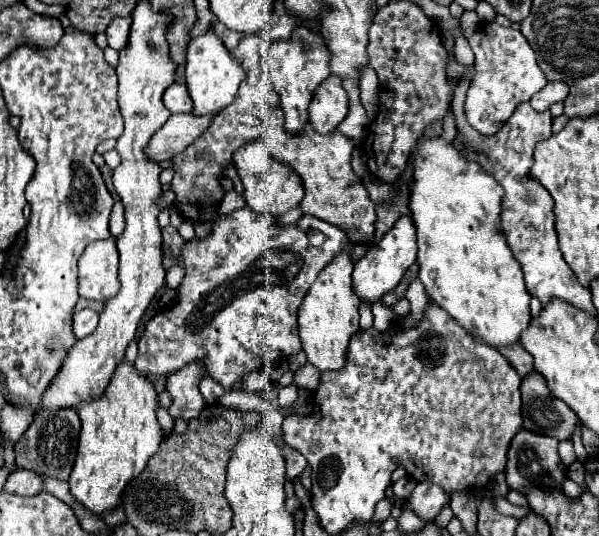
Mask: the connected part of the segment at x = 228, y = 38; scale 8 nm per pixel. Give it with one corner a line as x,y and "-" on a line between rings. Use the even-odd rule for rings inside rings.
216,21
212,23
212,31
214,31
214,35
224,43
226,49
236,47
236,45
238,45
238,39
242,39
242,35
238,35
238,33
234,33
234,31
222,27
222,23
216,23

